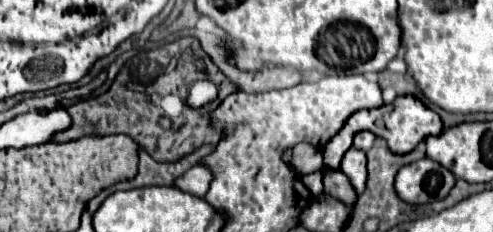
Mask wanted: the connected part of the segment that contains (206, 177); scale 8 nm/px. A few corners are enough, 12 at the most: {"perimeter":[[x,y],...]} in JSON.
{"perimeter":[[194,166],[174,186],[204,198],[212,172]]}

